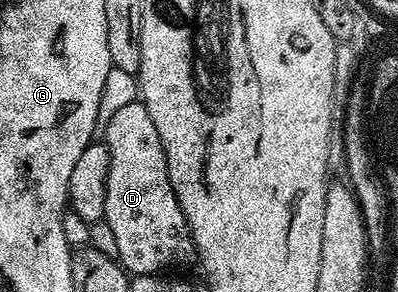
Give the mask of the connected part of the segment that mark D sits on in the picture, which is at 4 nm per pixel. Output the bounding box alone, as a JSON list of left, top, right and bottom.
[103,99,188,275]

